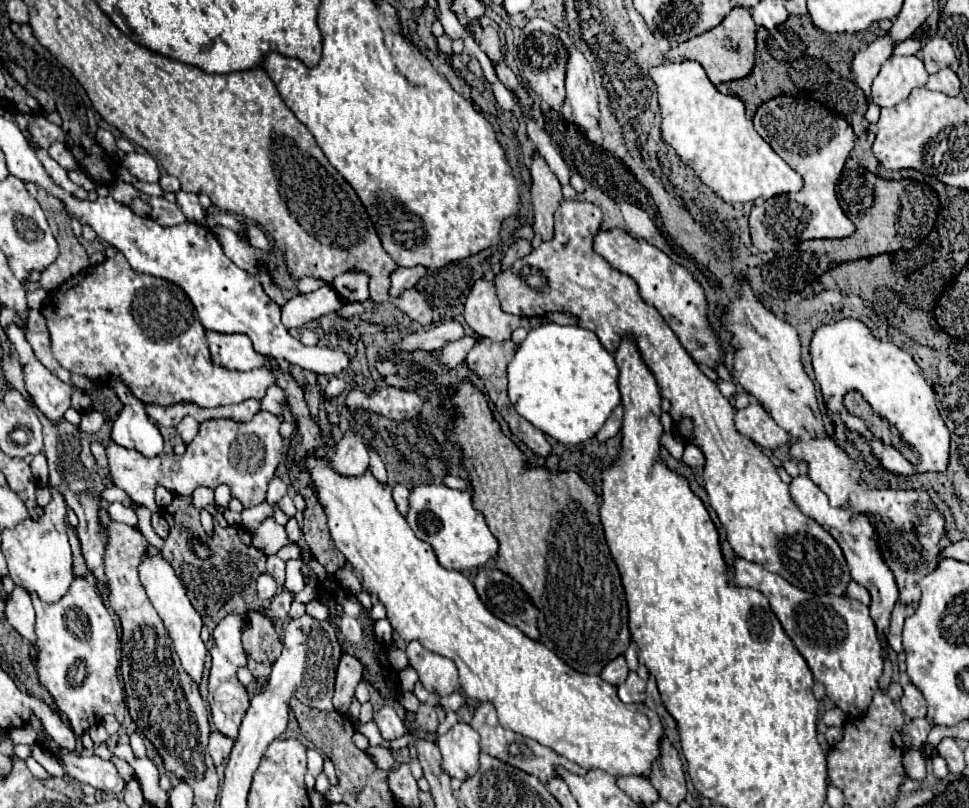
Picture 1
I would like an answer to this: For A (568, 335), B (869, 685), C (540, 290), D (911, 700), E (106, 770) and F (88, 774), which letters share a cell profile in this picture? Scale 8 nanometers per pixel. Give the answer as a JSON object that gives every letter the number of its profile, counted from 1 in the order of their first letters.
{"A":1,"B":2,"C":3,"D":4,"E":5,"F":5}

